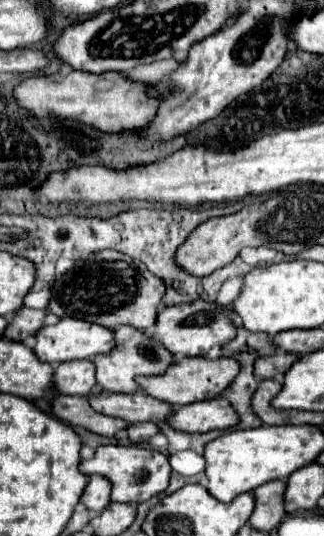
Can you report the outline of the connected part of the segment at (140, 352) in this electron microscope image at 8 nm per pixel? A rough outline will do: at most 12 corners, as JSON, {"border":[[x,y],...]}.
{"border":[[114,331],[110,353],[92,359],[104,391],[134,393],[134,377],[174,361],[148,333]]}

